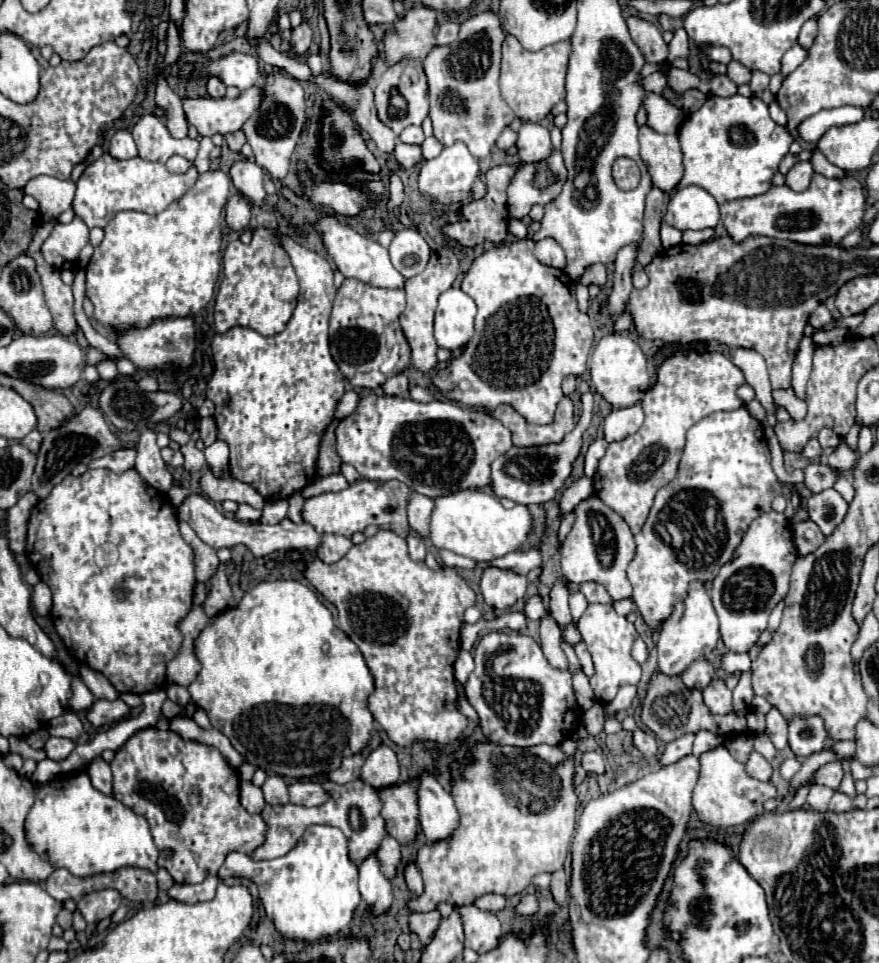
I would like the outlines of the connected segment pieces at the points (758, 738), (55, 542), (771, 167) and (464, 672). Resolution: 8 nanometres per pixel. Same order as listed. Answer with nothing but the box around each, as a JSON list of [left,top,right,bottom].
[[755,735,775,761],[25,469,195,695],[675,95,793,203],[455,649,473,685]]

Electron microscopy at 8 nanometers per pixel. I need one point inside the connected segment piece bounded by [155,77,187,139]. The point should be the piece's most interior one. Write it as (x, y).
(165, 98)

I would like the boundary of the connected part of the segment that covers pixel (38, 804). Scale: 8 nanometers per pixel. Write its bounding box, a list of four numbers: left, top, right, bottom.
[25,773,159,877]

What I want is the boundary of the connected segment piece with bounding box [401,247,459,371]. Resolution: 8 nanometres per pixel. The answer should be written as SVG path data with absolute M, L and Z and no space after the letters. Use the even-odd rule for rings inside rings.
M441 247L431 251L429 263L425 267L423 273L411 277L405 281L405 293L407 293L407 307L401 315L401 329L411 345L411 363L419 369L419 371L431 371L437 365L437 343L433 339L433 315L437 309L437 297L449 289L453 285L453 281L457 279L459 273L459 261L453 253L451 247Z

